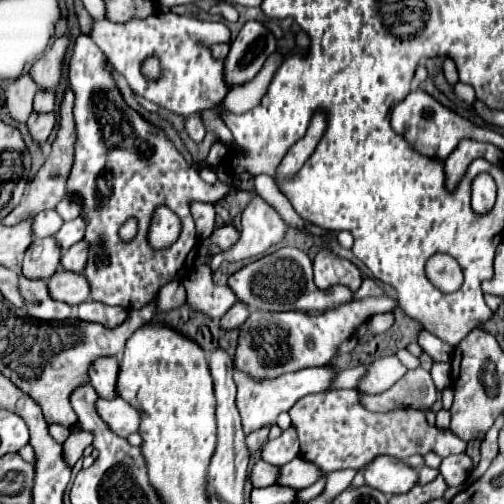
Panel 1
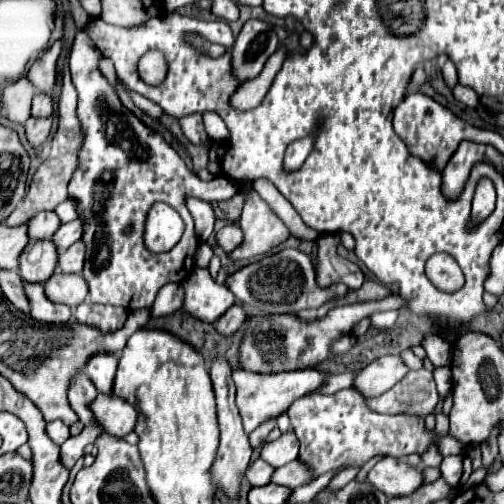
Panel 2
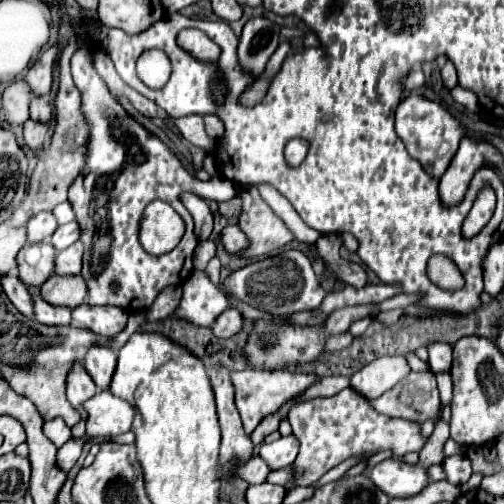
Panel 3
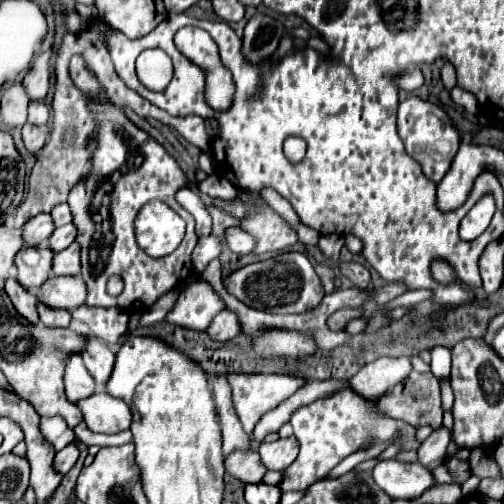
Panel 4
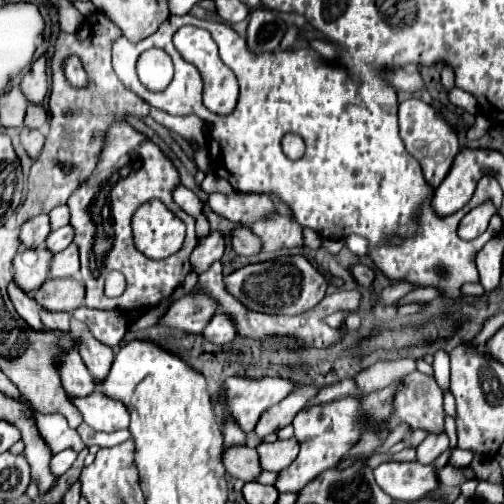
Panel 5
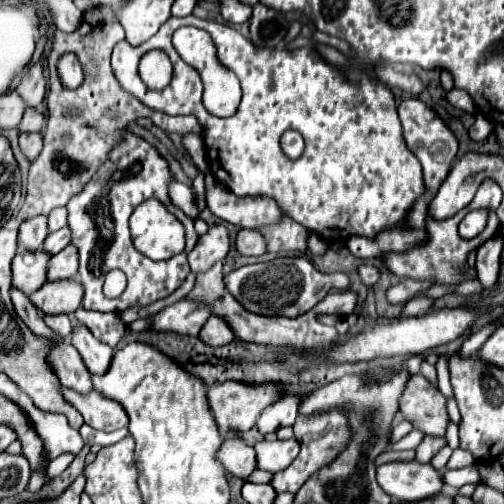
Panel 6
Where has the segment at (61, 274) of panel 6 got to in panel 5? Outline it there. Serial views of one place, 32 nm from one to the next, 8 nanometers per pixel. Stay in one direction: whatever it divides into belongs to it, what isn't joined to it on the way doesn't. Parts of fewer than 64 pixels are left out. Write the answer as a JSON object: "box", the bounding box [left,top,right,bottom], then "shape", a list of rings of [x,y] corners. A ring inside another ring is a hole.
{"box":[50,244,80,278],"shape":[[[70,244],[62,252],[54,254],[52,266],[50,266],[50,276],[52,278],[76,278],[80,274],[80,258],[78,258],[78,246]]]}

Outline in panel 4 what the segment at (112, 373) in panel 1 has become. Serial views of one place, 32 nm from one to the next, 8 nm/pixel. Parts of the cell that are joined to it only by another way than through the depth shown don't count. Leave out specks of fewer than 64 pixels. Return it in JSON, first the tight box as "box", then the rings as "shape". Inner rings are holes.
{"box":[82,338,116,386],"shape":[[[92,338],[86,346],[86,350],[82,352],[82,360],[84,360],[84,366],[88,368],[90,376],[96,380],[96,384],[106,386],[108,376],[112,374],[112,368],[116,362],[116,352],[108,344]]]}

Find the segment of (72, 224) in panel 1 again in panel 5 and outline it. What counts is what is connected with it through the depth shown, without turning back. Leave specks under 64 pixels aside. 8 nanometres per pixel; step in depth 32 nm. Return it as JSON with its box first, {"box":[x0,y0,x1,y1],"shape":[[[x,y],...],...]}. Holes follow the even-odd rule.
{"box":[46,224,74,254],"shape":[[[68,224],[68,226],[62,226],[62,228],[54,230],[54,232],[48,236],[46,246],[48,246],[50,252],[56,254],[56,252],[64,250],[68,244],[72,244],[72,240],[74,240],[74,228]]]}

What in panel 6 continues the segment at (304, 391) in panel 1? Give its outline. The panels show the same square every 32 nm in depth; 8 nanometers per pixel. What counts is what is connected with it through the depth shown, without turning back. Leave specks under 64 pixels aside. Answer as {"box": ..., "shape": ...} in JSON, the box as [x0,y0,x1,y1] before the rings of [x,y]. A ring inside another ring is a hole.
{"box":[208,380,286,436],"shape":[[[226,380],[220,386],[214,386],[208,390],[208,402],[212,408],[212,414],[218,422],[218,428],[222,436],[226,436],[228,428],[240,428],[240,432],[248,432],[254,428],[258,416],[266,406],[276,404],[286,396],[286,384],[284,382],[268,382],[268,384],[250,384],[250,382],[240,382],[240,380]]]}

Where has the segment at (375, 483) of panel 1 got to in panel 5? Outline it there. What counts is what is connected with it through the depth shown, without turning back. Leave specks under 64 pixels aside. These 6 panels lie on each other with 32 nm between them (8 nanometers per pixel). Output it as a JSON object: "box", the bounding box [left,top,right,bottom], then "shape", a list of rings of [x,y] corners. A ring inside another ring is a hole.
{"box":[374,462,438,502],"shape":[[[382,462],[374,478],[388,496],[404,502],[416,502],[438,488],[436,470],[420,462]]]}

